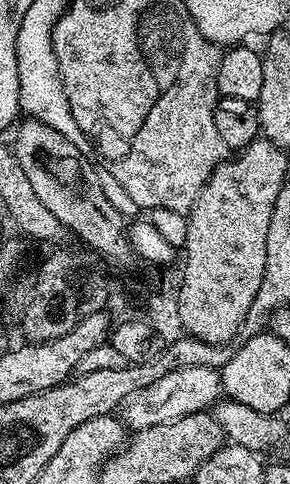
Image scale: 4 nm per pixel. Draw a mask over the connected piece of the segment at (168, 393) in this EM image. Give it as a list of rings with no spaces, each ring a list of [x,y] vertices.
[[[186,366],[162,374],[162,378],[158,378],[158,382],[150,382],[150,386],[130,394],[130,398],[126,398],[120,405],[118,416],[132,430],[162,426],[166,422],[174,422],[186,414],[209,411],[221,399],[221,396],[220,373],[217,369],[206,366]]]

